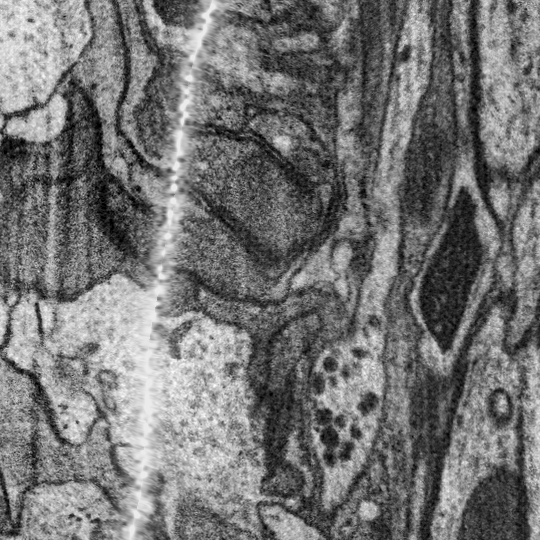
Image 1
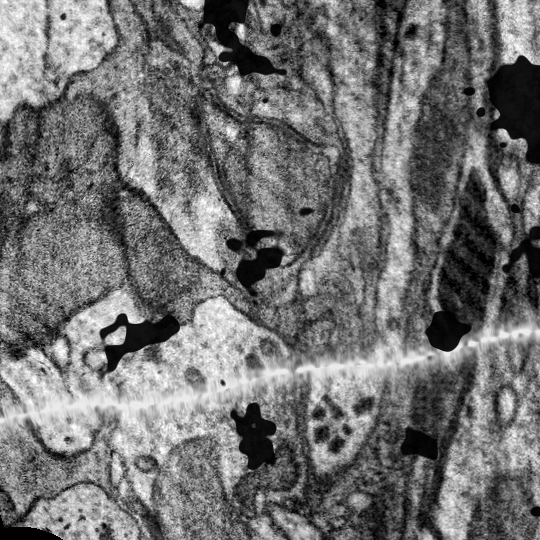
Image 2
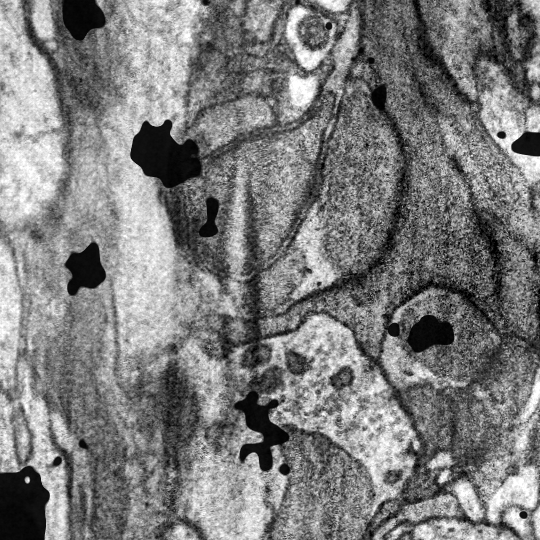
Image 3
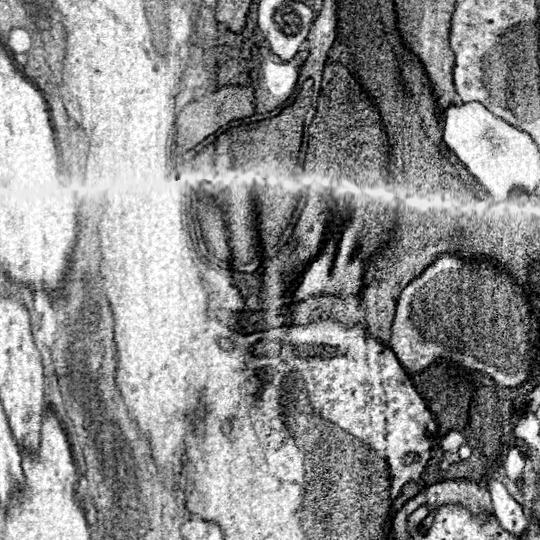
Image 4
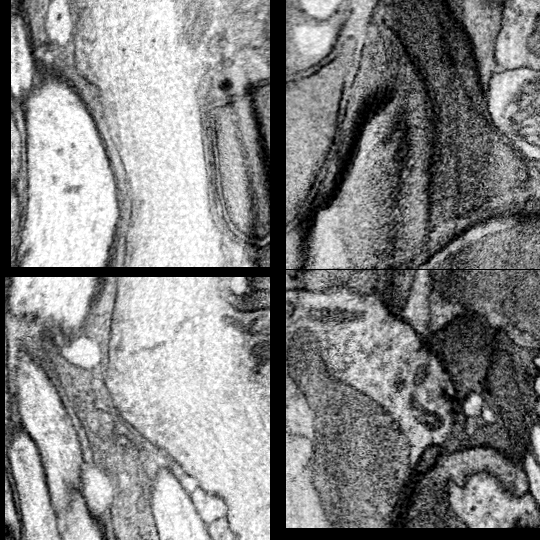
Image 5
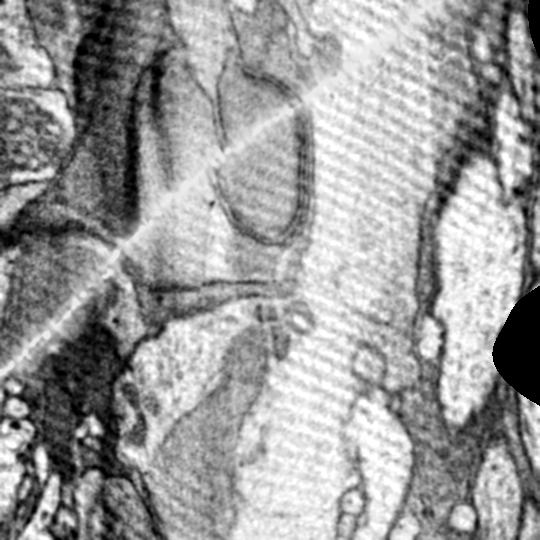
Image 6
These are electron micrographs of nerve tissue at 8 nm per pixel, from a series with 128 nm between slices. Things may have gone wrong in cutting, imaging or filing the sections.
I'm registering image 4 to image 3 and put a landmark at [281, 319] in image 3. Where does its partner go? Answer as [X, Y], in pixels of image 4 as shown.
[295, 308]

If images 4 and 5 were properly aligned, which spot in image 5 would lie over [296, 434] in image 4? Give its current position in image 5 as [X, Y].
[316, 392]

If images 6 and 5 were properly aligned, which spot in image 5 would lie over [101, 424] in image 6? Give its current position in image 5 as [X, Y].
[455, 404]

